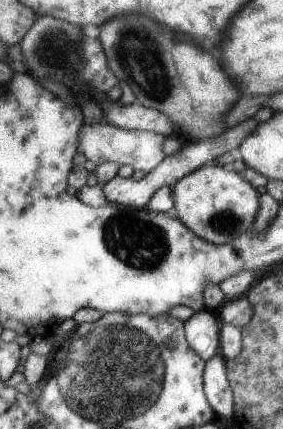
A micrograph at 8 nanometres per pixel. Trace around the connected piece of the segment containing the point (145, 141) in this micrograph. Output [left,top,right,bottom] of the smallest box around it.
[78,122,166,173]

